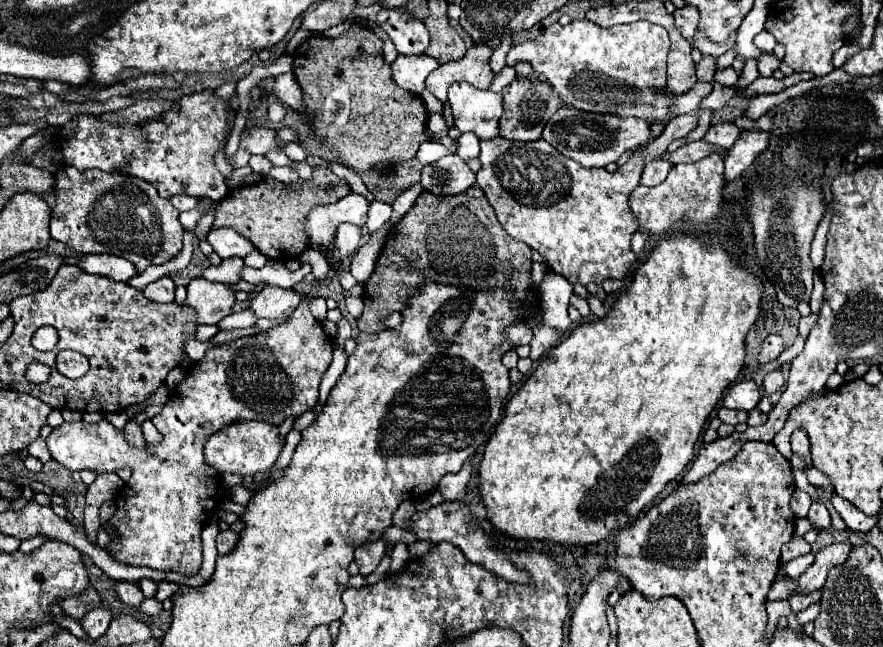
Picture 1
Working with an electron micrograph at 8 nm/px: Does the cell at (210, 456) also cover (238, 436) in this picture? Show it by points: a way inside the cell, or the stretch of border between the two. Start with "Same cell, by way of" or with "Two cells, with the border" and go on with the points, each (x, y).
Same cell, by way of (213, 443), (238, 437)

